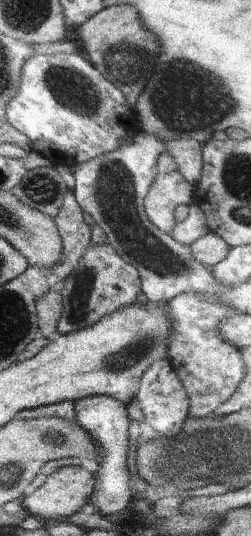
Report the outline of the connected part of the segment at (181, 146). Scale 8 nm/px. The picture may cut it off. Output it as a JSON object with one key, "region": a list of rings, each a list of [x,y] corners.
{"region":[[[195,140],[167,141],[167,153],[175,159],[181,175],[192,185],[196,185],[201,177],[203,167],[202,144]]]}

